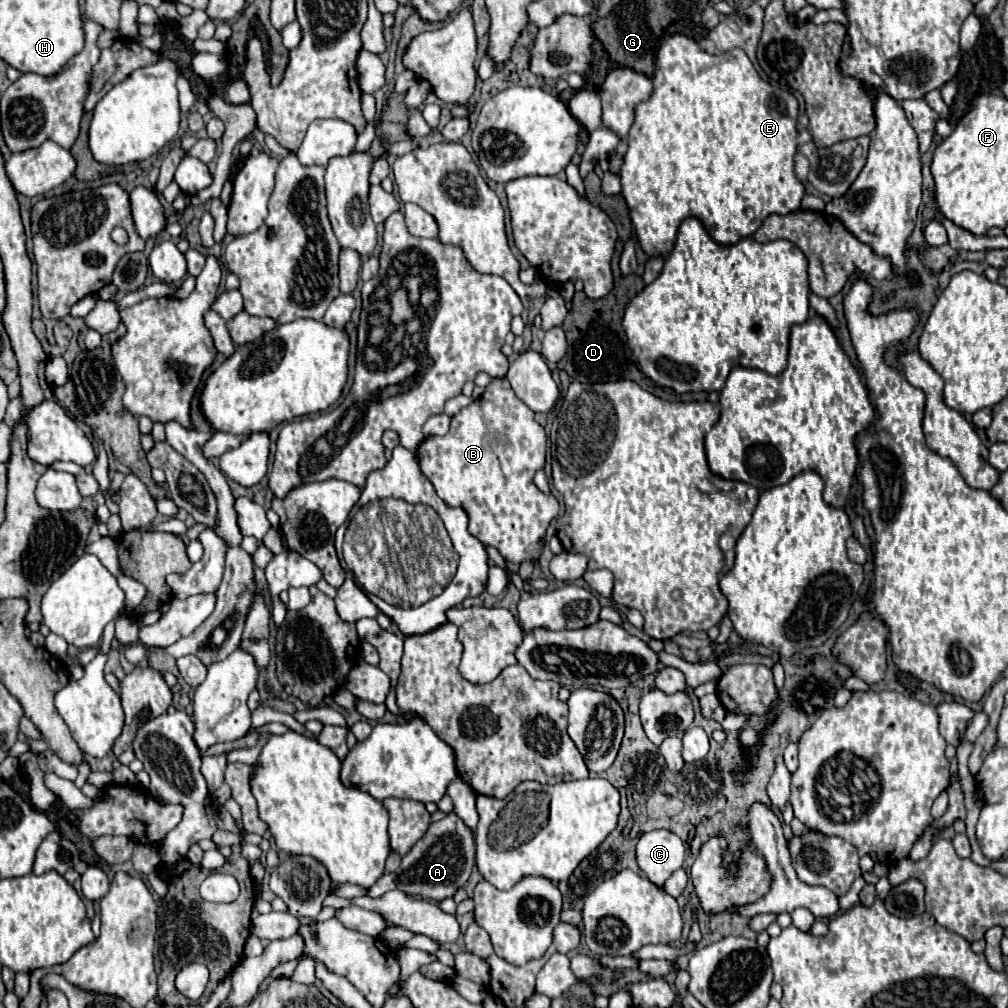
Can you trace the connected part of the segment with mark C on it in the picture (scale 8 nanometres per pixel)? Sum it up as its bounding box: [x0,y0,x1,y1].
[636,830,684,886]

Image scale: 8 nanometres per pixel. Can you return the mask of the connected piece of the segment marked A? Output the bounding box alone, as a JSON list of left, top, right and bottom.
[368,812,474,900]

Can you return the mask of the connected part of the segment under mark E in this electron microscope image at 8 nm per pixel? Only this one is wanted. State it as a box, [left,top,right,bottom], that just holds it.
[619,34,804,256]

